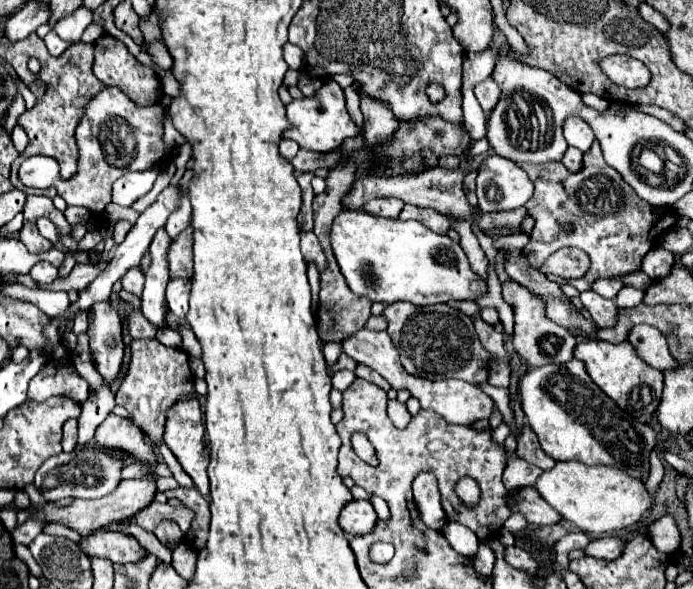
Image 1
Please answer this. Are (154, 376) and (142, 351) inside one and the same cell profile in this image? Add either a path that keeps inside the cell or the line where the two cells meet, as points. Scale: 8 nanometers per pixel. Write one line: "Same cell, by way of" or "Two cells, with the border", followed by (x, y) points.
Same cell, by way of (145, 365)

